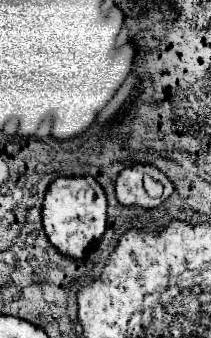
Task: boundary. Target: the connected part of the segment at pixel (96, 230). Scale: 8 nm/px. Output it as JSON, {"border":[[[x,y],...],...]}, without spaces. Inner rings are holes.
{"border":[[[86,175],[86,177],[60,177],[52,181],[46,191],[44,205],[42,205],[42,223],[44,233],[48,235],[50,243],[64,255],[82,259],[86,251],[100,241],[106,231],[106,195],[100,183]]]}

